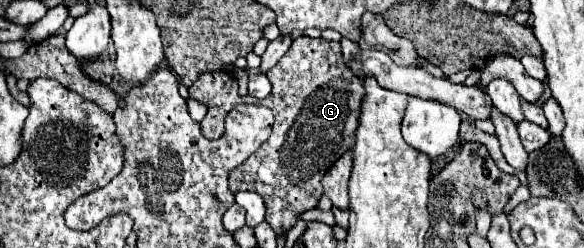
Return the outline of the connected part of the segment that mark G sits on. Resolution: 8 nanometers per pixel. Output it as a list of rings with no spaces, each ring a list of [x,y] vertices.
[[[298,37],[292,41],[292,49],[268,71],[268,79],[272,83],[272,93],[262,101],[264,107],[274,113],[274,131],[268,141],[260,145],[260,149],[248,157],[242,165],[238,165],[230,173],[230,191],[254,191],[266,203],[266,221],[274,231],[290,229],[296,223],[296,215],[318,205],[322,197],[322,177],[324,173],[342,157],[342,153],[350,151],[356,137],[360,101],[364,97],[362,81],[354,77],[354,73],[346,67],[340,53],[340,43],[312,37]]]

